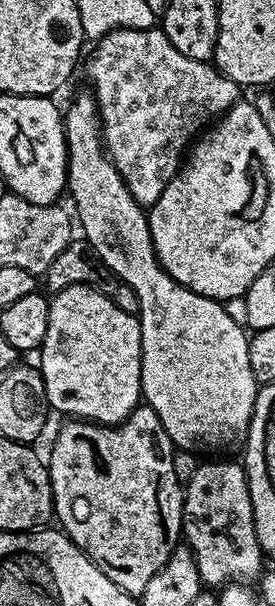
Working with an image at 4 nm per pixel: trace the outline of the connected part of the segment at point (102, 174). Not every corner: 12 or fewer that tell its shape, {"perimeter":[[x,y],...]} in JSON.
{"perimeter":[[63,113],[83,239],[138,294],[147,407],[185,452],[248,439],[249,333],[160,265],[104,149]]}

